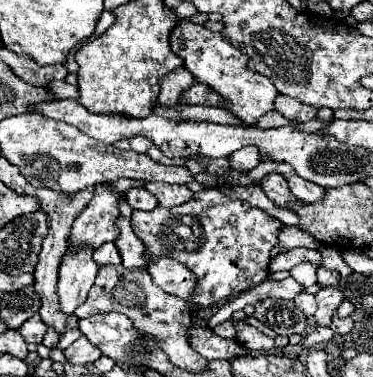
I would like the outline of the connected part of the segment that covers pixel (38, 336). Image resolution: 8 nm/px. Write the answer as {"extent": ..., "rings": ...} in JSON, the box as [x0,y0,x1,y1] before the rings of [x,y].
{"extent":[17,314,47,344],"rings":[[[35,314],[27,322],[23,322],[17,332],[25,338],[27,344],[41,344],[41,340],[43,340],[43,336],[47,332],[47,326],[39,320],[39,314]]]}

